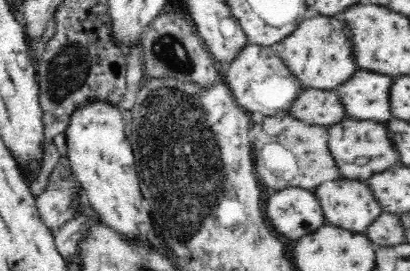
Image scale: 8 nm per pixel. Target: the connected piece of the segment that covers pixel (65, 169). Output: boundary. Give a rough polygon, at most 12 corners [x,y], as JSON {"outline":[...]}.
{"outline":[[65,157],[36,197],[41,219],[61,228],[84,203]]}

